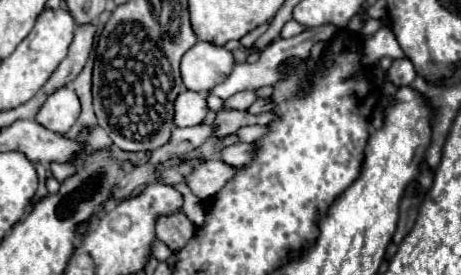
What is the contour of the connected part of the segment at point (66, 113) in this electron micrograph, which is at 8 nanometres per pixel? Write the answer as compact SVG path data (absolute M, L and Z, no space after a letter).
M62 87L46 99L46 103L40 107L36 115L36 121L46 129L64 135L78 119L78 113L80 113L80 101L76 93L68 87Z

